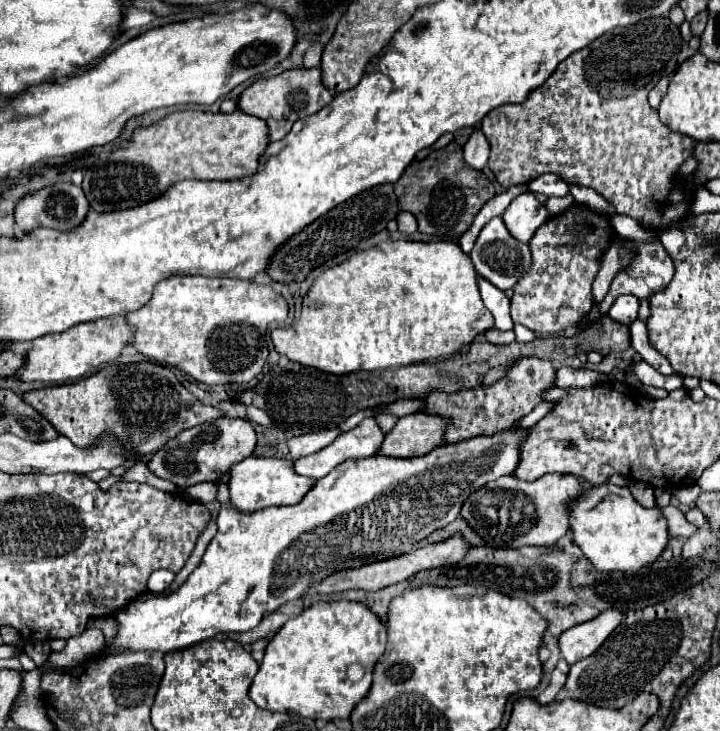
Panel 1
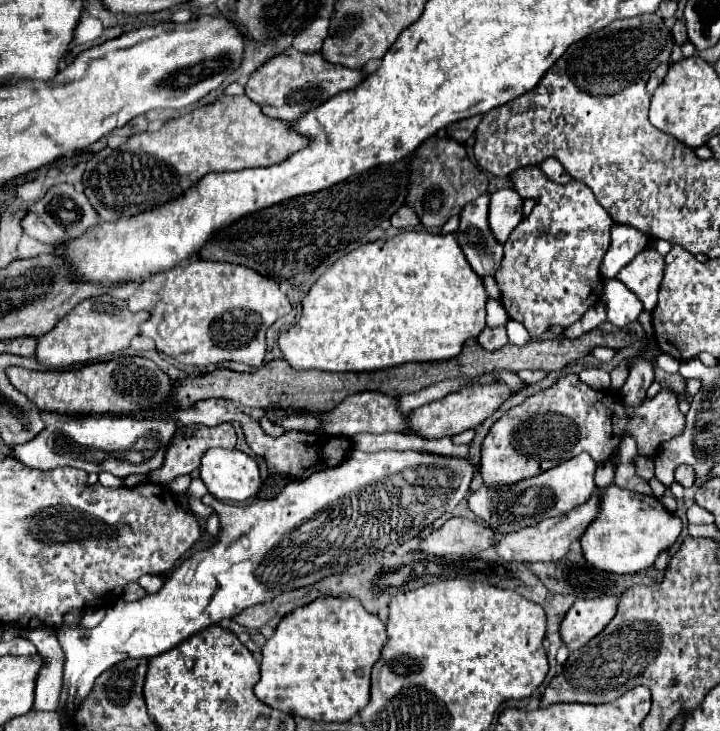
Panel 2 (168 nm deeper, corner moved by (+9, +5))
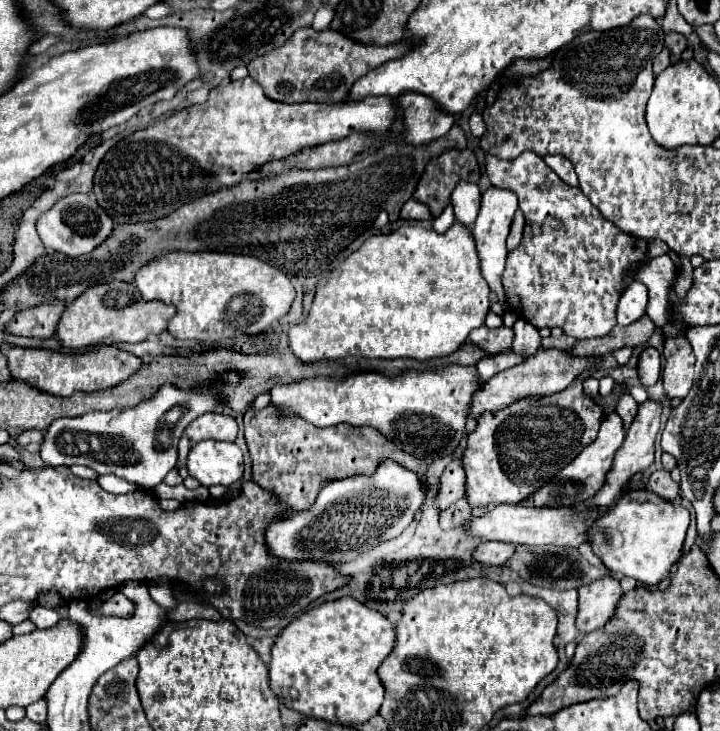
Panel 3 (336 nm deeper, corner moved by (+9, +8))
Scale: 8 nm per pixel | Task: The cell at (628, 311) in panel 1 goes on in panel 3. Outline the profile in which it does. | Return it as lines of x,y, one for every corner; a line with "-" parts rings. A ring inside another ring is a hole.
634,280
624,290
624,294
622,294
620,302
618,302
618,310
616,310
618,324
626,326
626,324
632,324
638,318
642,318
644,312
646,312
646,304
648,304
648,290
646,290
646,286
642,282

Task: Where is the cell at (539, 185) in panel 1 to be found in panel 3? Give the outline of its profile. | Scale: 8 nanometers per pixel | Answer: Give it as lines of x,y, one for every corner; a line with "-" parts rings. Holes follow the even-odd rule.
544,156
544,162
570,186
578,186
578,176
572,162
566,156

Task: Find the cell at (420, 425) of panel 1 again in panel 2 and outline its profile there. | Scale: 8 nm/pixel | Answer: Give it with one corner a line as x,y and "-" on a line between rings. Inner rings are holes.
492,383
484,387
468,387
460,389
456,393
450,393
438,401
432,401
428,405
422,405
410,413
406,413
406,435
418,435
422,439
440,439
440,437
452,437
456,433
462,433
466,429
478,427
486,417
490,417
514,391
510,391
504,383

